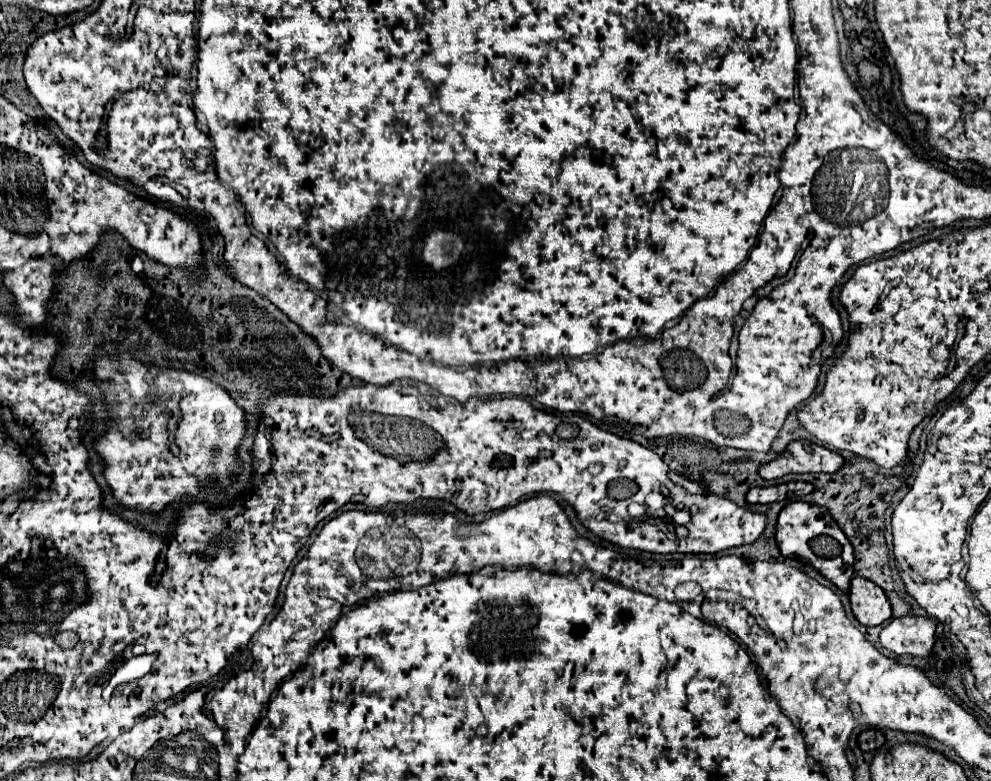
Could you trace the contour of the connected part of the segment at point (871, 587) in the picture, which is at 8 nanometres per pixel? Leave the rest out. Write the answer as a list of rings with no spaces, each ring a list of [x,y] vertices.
[[[860,576],[852,580],[850,604],[856,620],[864,626],[880,626],[892,616],[892,608],[884,590]]]

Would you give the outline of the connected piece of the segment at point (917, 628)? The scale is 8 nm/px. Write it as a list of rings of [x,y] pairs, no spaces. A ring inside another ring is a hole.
[[[916,616],[914,624],[904,624],[894,618],[880,632],[880,644],[894,654],[910,654],[910,656],[928,656],[934,648],[936,624],[930,618]]]

